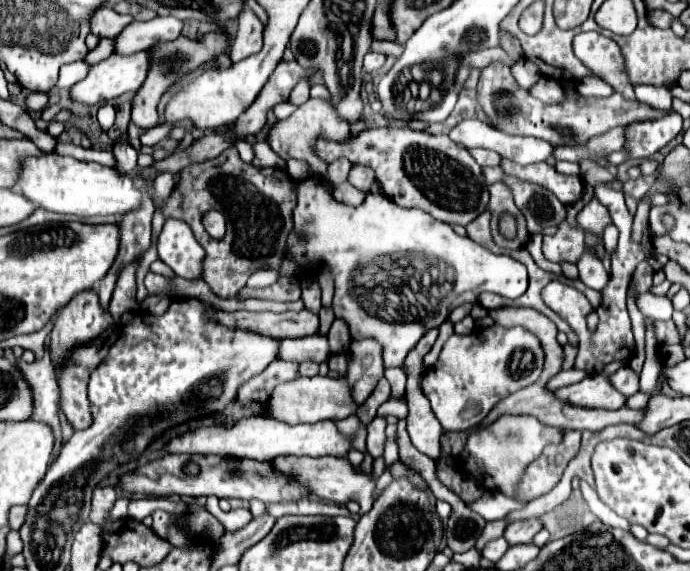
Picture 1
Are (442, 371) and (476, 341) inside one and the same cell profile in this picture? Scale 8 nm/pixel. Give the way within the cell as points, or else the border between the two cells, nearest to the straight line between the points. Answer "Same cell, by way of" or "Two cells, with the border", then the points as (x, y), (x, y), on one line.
Same cell, by way of (456, 370)

